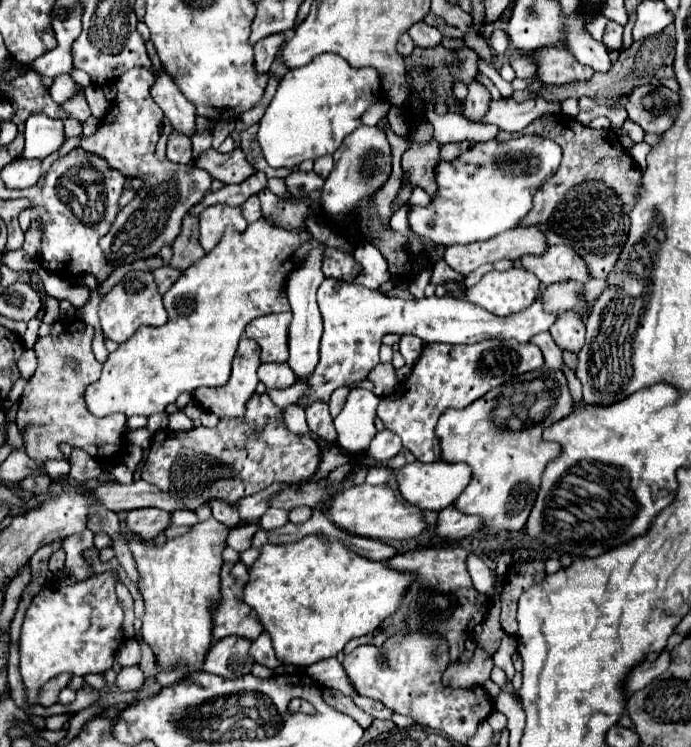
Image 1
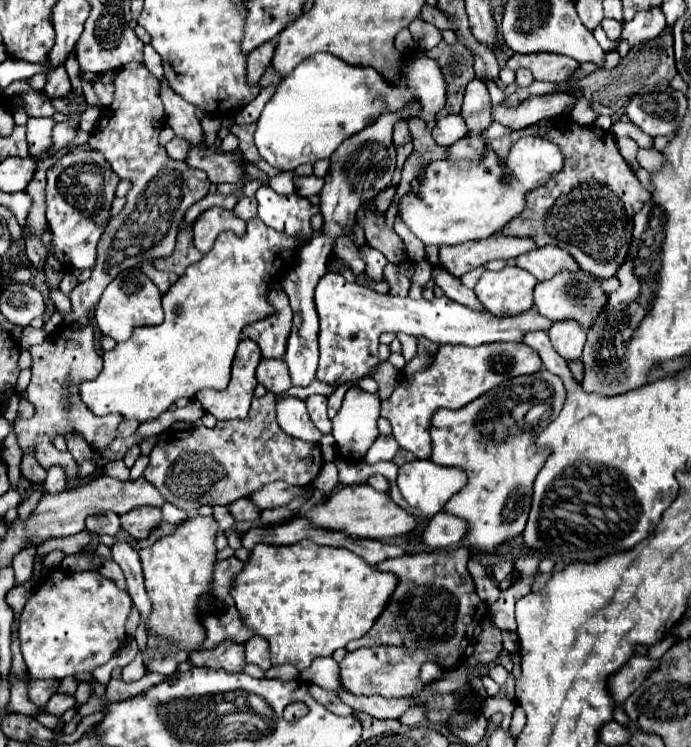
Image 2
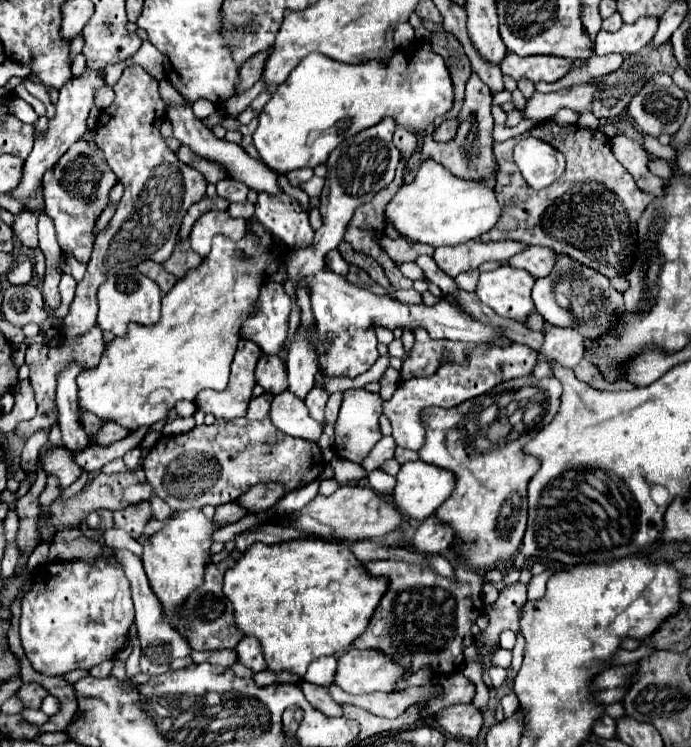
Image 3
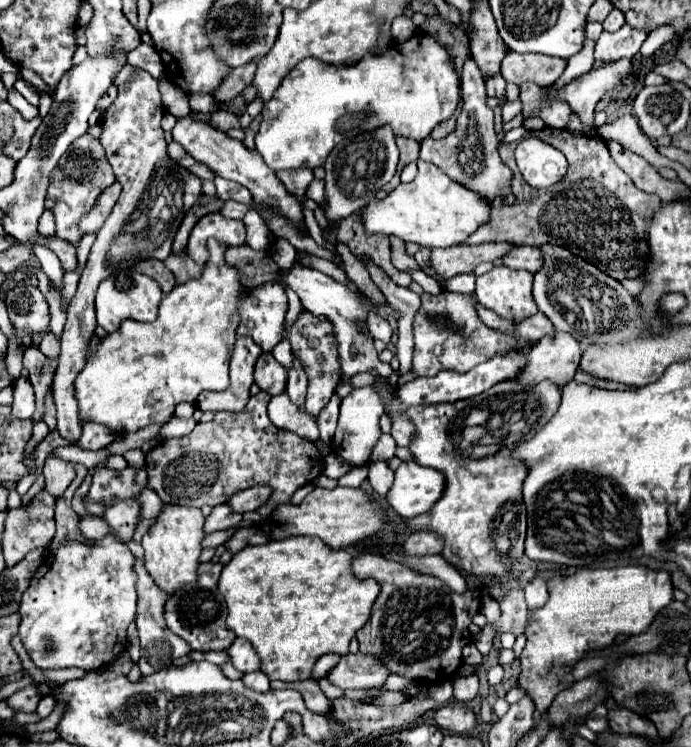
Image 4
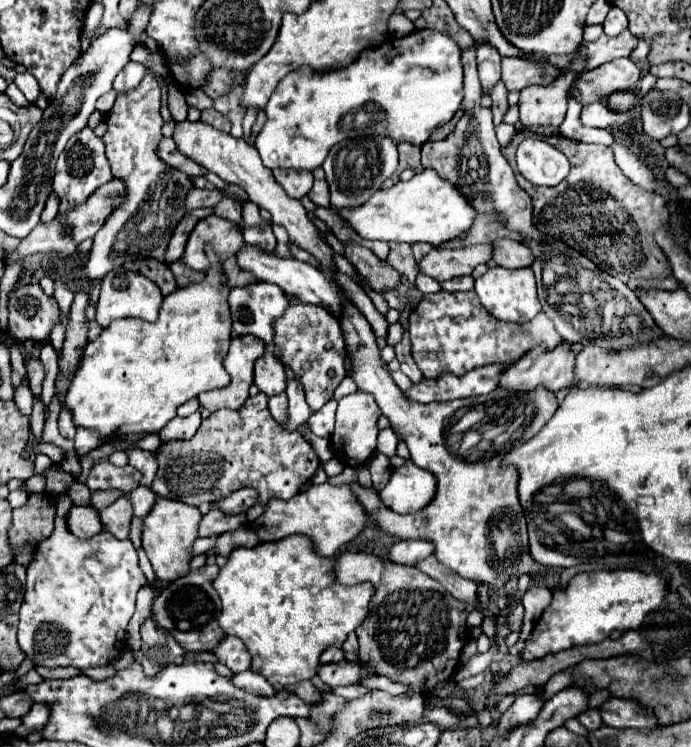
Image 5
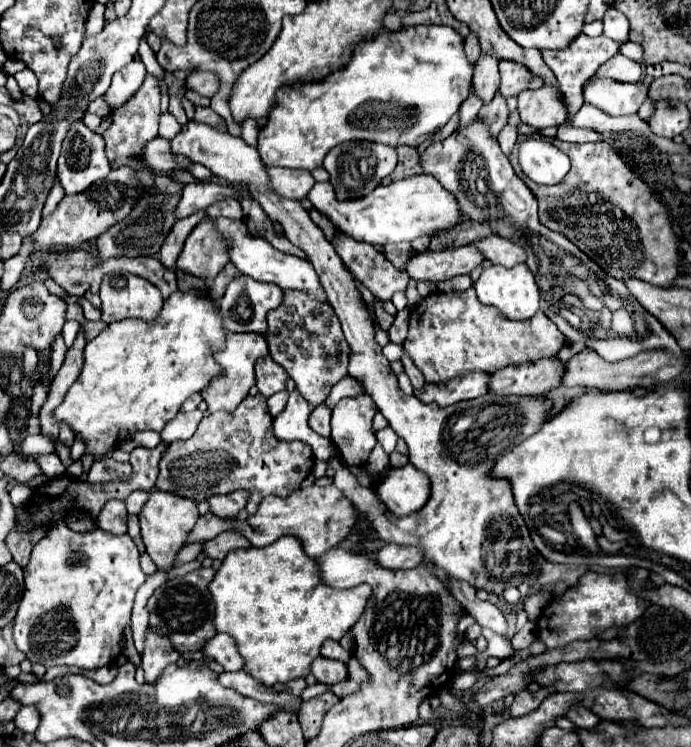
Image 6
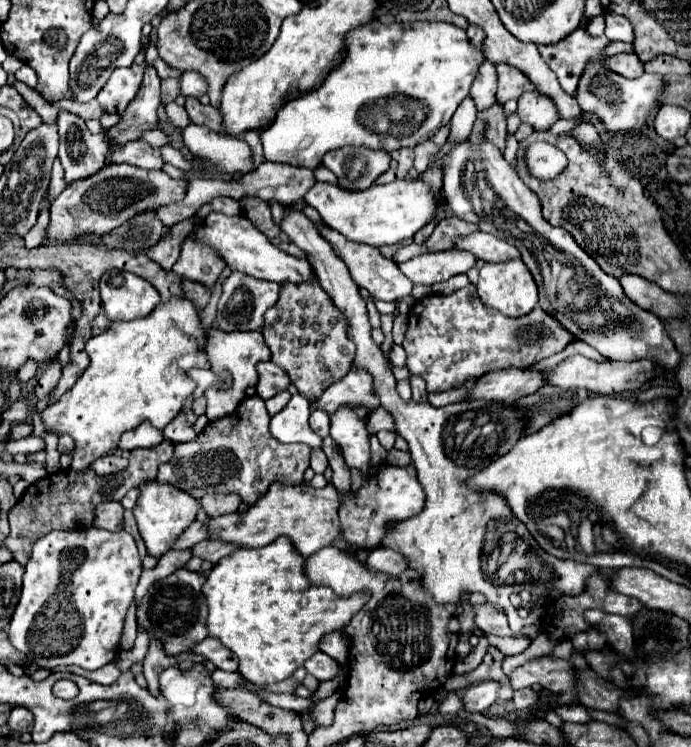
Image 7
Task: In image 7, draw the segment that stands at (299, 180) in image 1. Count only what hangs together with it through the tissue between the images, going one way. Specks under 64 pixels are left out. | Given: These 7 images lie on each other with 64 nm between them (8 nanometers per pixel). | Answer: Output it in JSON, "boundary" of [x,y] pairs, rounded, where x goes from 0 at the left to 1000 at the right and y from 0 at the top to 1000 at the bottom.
{"boundary":[[[573,241],[556,249],[541,246],[524,257],[495,257],[486,246],[457,244],[440,265],[463,284],[478,305],[489,308],[509,324],[527,324],[544,332],[599,319],[605,308],[631,295],[637,278],[645,273],[645,265],[634,265],[611,241]]]}

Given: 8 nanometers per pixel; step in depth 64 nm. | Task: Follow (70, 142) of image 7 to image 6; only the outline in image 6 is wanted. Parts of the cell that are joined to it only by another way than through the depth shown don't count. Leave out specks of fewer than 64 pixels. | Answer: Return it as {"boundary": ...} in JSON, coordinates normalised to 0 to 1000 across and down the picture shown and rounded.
{"boundary":[[[110,163],[96,182],[93,195],[90,195],[90,206],[84,212],[84,244],[87,244],[87,249],[93,252],[96,260],[124,257],[124,252],[130,252],[142,241],[151,241],[156,236],[156,230],[159,230],[159,217],[153,214],[148,182],[127,174],[122,169],[122,163]]]}

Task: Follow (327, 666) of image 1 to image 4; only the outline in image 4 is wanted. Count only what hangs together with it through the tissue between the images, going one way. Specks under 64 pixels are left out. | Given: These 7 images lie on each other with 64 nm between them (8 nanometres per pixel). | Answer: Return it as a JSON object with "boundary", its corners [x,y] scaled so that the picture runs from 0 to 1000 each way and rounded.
{"boundary":[[[469,876],[469,878],[463,878],[463,884],[457,884],[457,889],[454,889],[454,900],[452,900],[449,908],[452,910],[472,908],[478,902],[478,897],[489,889],[489,884],[492,884],[489,876]]]}

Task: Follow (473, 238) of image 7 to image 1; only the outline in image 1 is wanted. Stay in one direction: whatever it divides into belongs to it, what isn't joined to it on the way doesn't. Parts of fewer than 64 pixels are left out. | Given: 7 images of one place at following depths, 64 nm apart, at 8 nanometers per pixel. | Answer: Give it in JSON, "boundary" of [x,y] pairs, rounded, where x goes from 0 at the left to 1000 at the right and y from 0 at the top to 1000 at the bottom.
{"boundary":[[[796,329],[790,340],[755,343],[753,351],[764,364],[776,367],[784,380],[799,380],[813,375],[836,375],[836,378],[854,375],[848,351],[825,329]]]}

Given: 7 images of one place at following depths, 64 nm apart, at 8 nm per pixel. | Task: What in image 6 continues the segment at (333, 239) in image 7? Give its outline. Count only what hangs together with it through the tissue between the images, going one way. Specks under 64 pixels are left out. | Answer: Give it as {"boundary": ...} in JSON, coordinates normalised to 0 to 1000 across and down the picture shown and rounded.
{"boundary":[[[486,313],[483,332],[515,372],[550,402],[564,402],[570,391],[588,386],[590,367],[573,361],[541,329],[515,324],[507,316]]]}

